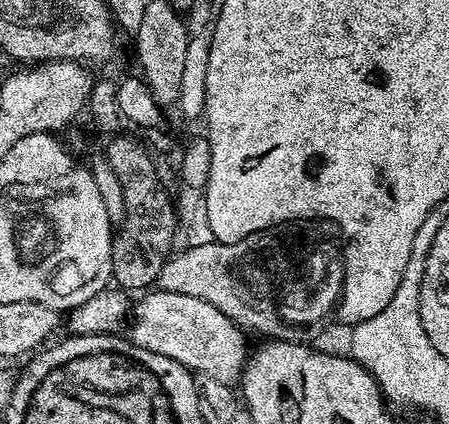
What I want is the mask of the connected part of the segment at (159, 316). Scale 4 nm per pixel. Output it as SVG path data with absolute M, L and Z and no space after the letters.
M150 290L145 293L142 301L132 308L129 339L144 350L152 350L156 354L164 354L164 358L172 358L199 377L216 378L216 382L234 386L242 379L246 370L248 348L246 352L247 333L239 328L234 321L229 320L212 302L204 302L204 298L188 298L188 294L172 294L161 290Z

